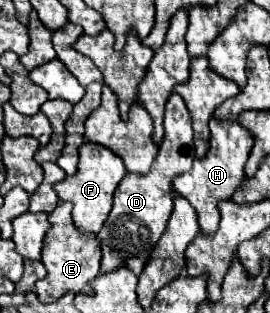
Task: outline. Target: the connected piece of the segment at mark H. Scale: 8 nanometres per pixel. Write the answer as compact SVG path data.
M212 117L208 127L210 127L210 147L206 157L194 159L192 171L188 171L186 175L178 175L174 179L176 193L188 199L196 209L202 233L214 233L218 229L218 221L220 221L218 201L232 197L236 187L242 183L244 165L254 143L254 137L250 137L250 131L246 131L240 123L218 123L218 119Z

